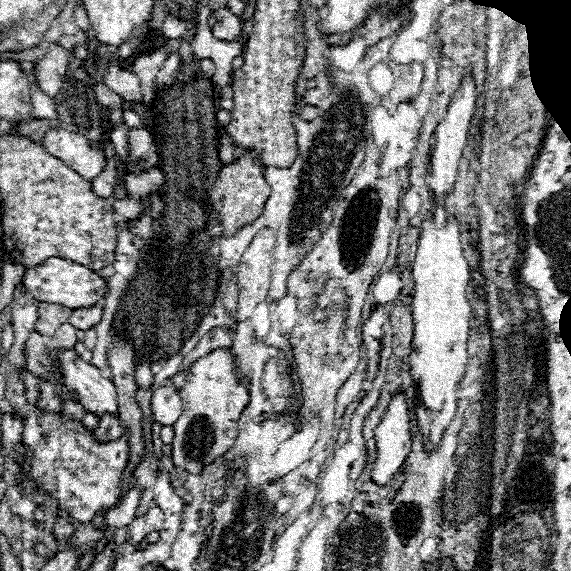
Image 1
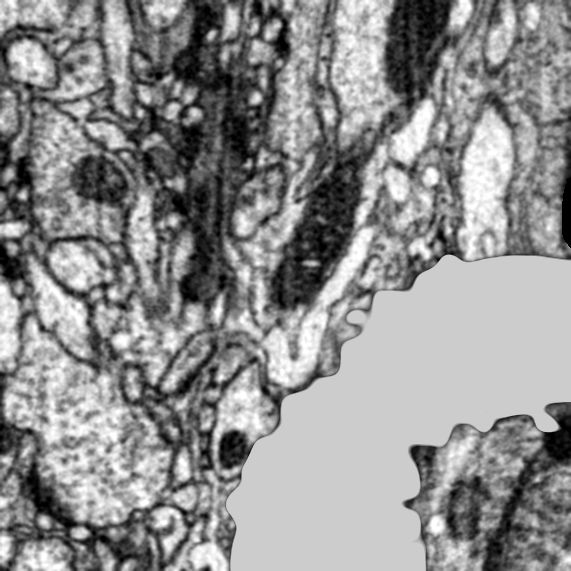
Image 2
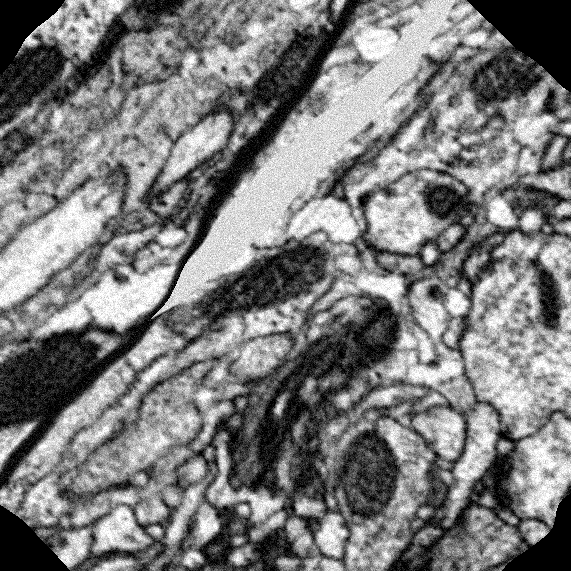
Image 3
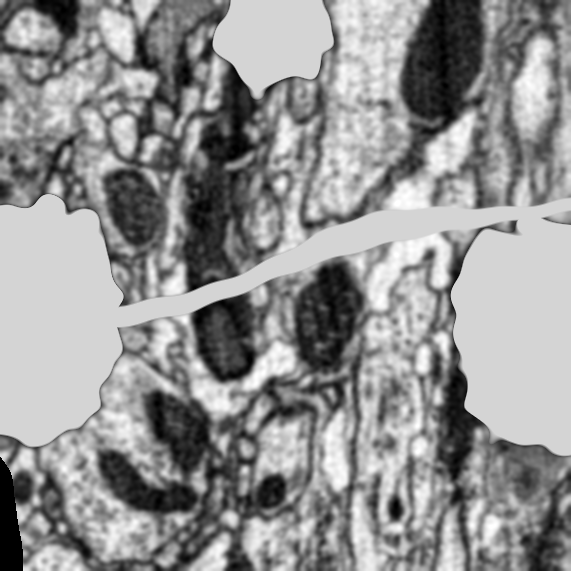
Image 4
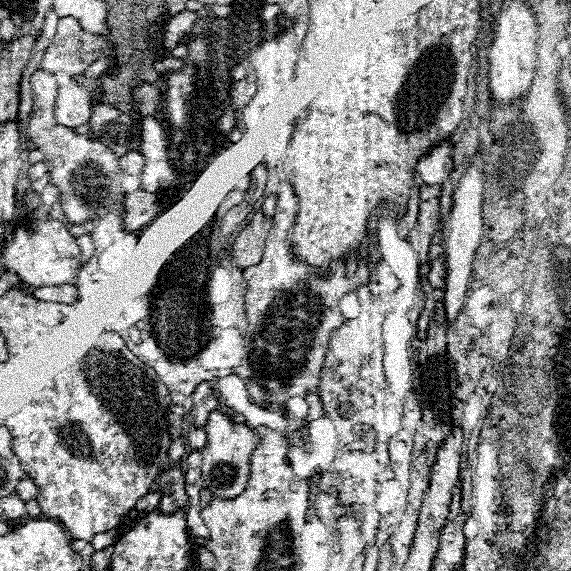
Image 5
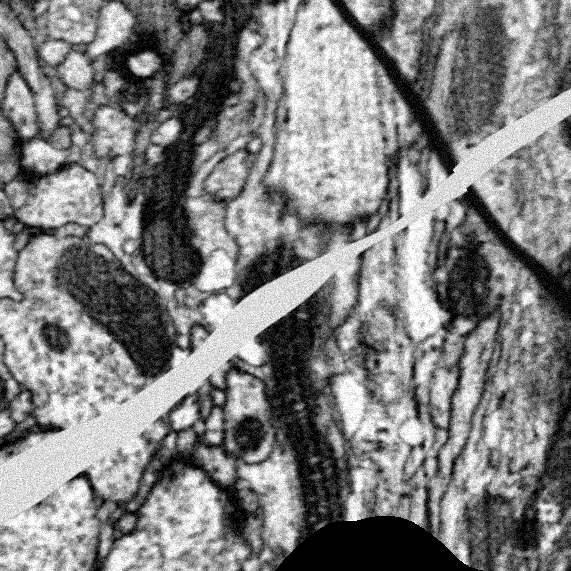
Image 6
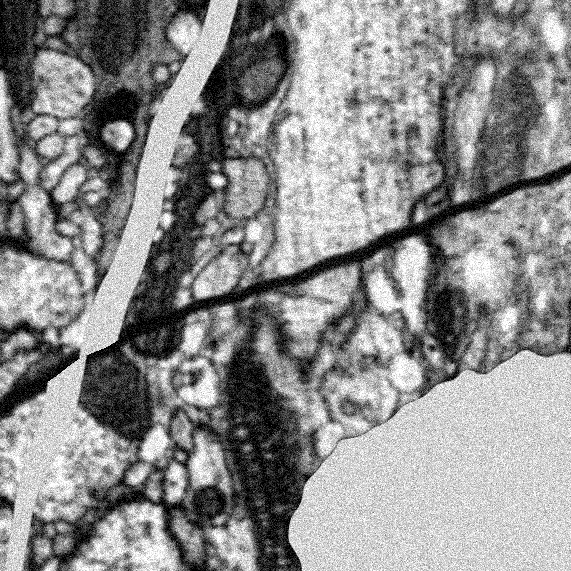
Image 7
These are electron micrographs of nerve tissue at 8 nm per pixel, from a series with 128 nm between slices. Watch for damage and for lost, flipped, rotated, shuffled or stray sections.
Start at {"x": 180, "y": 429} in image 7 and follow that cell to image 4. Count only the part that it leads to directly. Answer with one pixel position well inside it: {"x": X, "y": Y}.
{"x": 263, "y": 409}

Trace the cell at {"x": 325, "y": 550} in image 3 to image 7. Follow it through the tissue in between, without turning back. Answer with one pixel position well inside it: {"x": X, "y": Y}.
{"x": 51, "y": 147}

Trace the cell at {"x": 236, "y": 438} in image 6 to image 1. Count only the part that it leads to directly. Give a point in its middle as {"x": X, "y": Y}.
{"x": 212, "y": 401}

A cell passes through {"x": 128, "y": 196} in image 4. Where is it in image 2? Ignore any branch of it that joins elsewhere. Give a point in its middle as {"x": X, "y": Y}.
{"x": 80, "y": 185}

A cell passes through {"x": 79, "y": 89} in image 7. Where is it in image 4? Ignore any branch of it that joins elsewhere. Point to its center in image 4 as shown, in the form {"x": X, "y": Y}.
{"x": 128, "y": 81}

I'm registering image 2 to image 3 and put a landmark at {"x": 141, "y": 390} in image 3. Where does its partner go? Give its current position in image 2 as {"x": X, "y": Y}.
{"x": 321, "y": 114}

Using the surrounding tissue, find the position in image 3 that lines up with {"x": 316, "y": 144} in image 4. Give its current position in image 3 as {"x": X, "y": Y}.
{"x": 181, "y": 363}

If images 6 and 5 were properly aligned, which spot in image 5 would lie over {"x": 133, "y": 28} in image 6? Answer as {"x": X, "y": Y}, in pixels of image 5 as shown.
{"x": 120, "y": 56}

